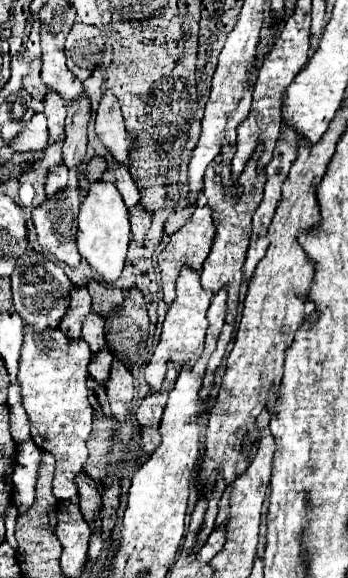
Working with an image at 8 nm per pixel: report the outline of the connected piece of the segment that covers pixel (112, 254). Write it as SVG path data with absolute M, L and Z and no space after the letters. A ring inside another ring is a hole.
M105 180L93 182L87 196L81 202L77 220L79 220L79 228L77 228L75 240L77 240L79 254L91 264L93 270L97 270L97 274L101 276L101 280L105 284L115 282L121 276L121 270L125 264L125 254L127 254L127 244L131 240L129 210L123 204L123 198L121 198L117 186L113 186L113 182L105 182Z

